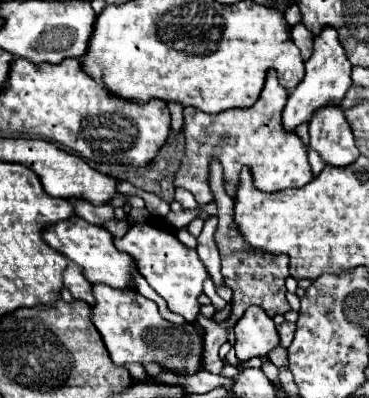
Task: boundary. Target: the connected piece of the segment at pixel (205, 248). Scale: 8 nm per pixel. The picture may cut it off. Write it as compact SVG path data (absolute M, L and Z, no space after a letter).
M209 216L209 220L203 226L201 236L197 238L197 242L199 242L197 254L199 254L201 262L205 262L205 268L207 268L209 276L211 276L211 280L215 282L215 286L225 286L223 276L221 276L221 266L219 266L219 252L217 252L215 240L213 240L215 230L217 230L217 218Z

